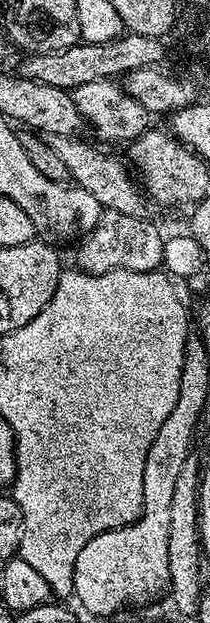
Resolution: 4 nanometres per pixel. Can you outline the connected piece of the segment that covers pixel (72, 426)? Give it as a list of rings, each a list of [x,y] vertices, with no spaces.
[[[81,270],[63,271],[61,278],[56,282],[56,294],[52,294],[52,302],[48,302],[48,306],[44,306],[46,311],[46,332],[54,332],[54,340],[46,340],[46,364],[30,364],[30,468],[38,472],[40,476],[40,484],[42,484],[42,502],[36,504],[32,512],[32,522],[30,522],[30,556],[20,556],[20,558],[30,558],[28,566],[32,566],[36,570],[36,574],[40,574],[40,578],[44,578],[44,582],[48,582],[51,593],[69,595],[74,590],[74,567],[76,566],[76,558],[80,555],[80,550],[84,550],[84,546],[88,546],[88,542],[92,538],[96,538],[96,534],[106,532],[110,528],[123,528],[125,524],[132,524],[142,514],[142,499],[144,498],[144,458],[148,454],[148,446],[152,446],[152,438],[156,438],[156,430],[160,430],[160,426],[164,422],[164,418],[168,418],[168,414],[172,414],[172,406],[176,406],[176,398],[180,390],[180,366],[184,362],[184,346],[186,345],[186,337],[191,331],[192,324],[186,321],[186,308],[182,305],[182,300],[178,297],[178,292],[174,289],[175,281],[171,279],[165,271],[155,270],[152,272],[133,272],[132,270],[115,270],[114,272],[105,272],[99,276],[93,276],[90,272]]]

